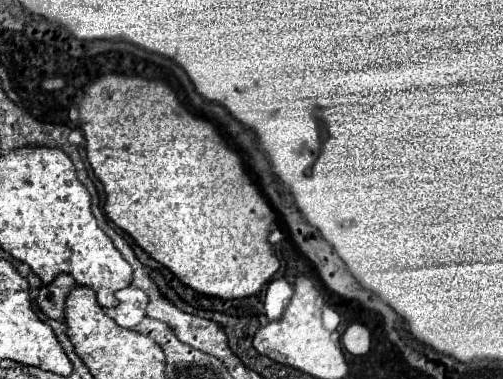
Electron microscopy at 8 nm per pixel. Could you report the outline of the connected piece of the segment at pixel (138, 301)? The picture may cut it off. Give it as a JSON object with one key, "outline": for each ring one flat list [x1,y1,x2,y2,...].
{"outline":[[125,287,125,289,119,289,115,297,119,299,119,305,111,309,113,321,121,327,133,329,145,317,145,307,149,303,147,295,141,289]]}

